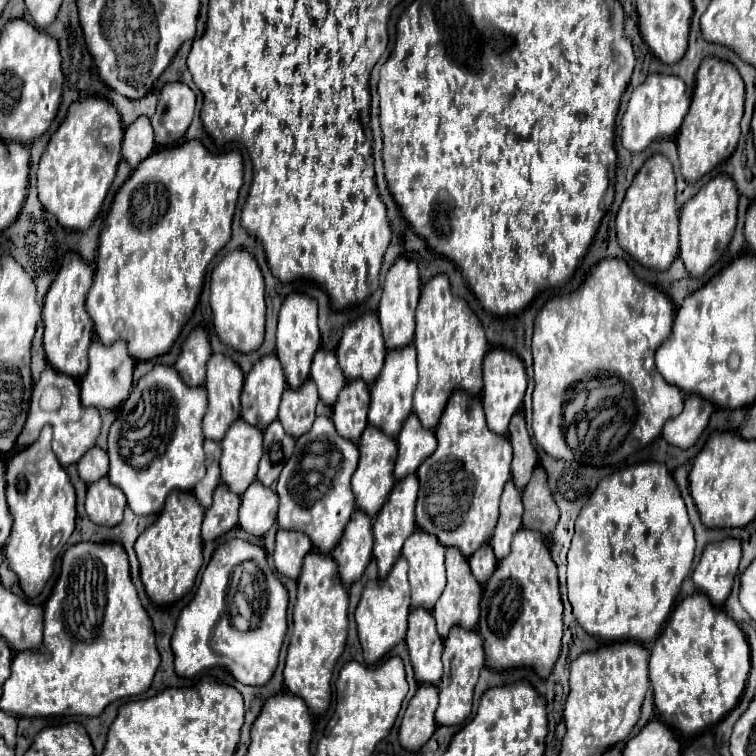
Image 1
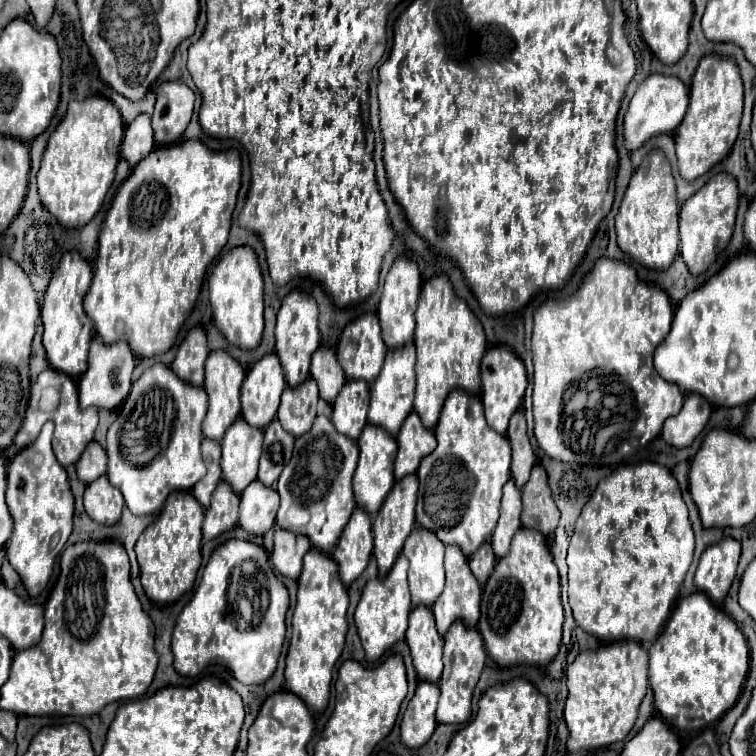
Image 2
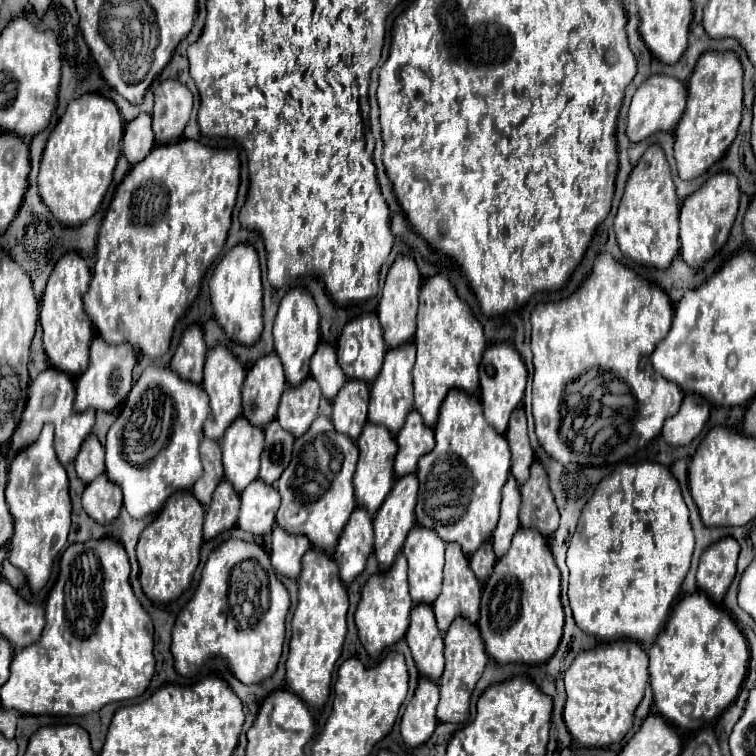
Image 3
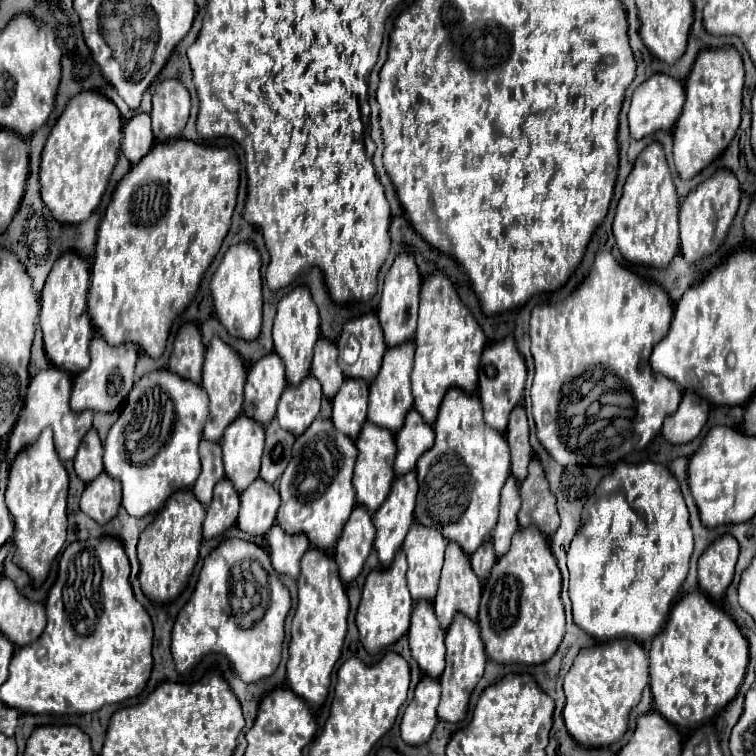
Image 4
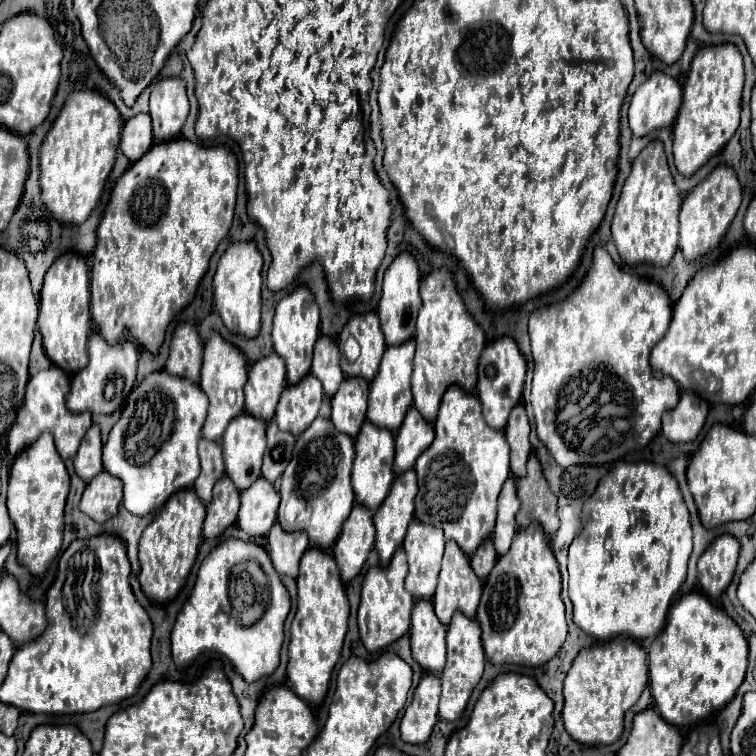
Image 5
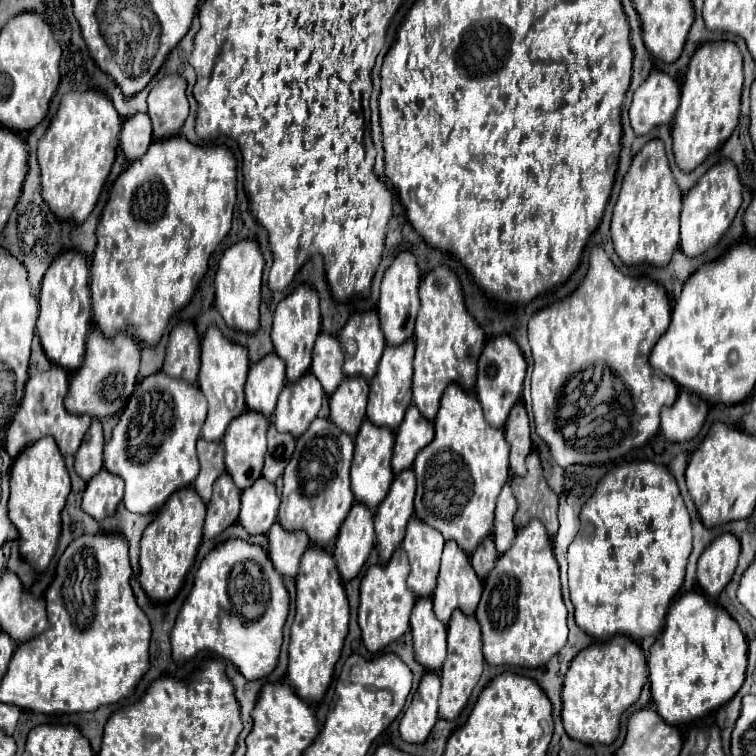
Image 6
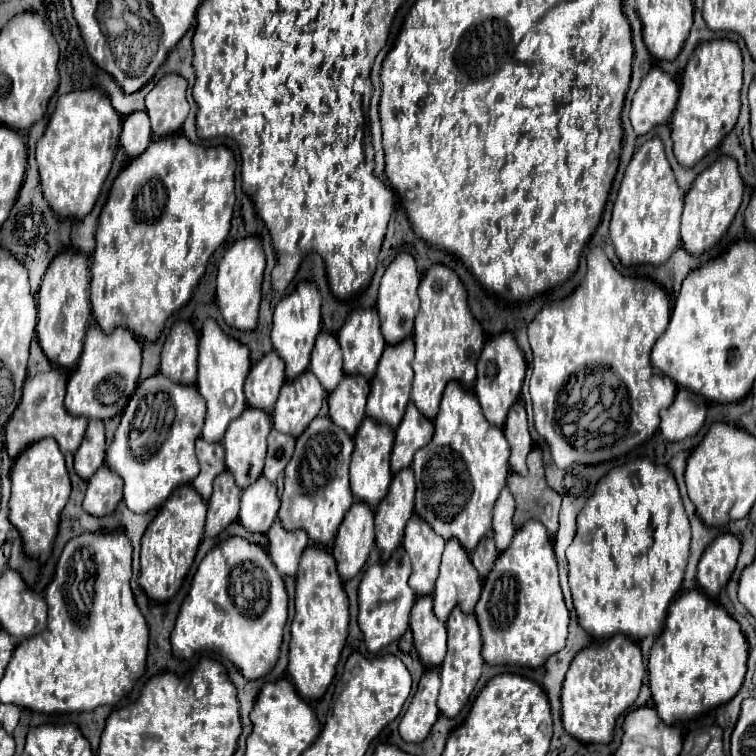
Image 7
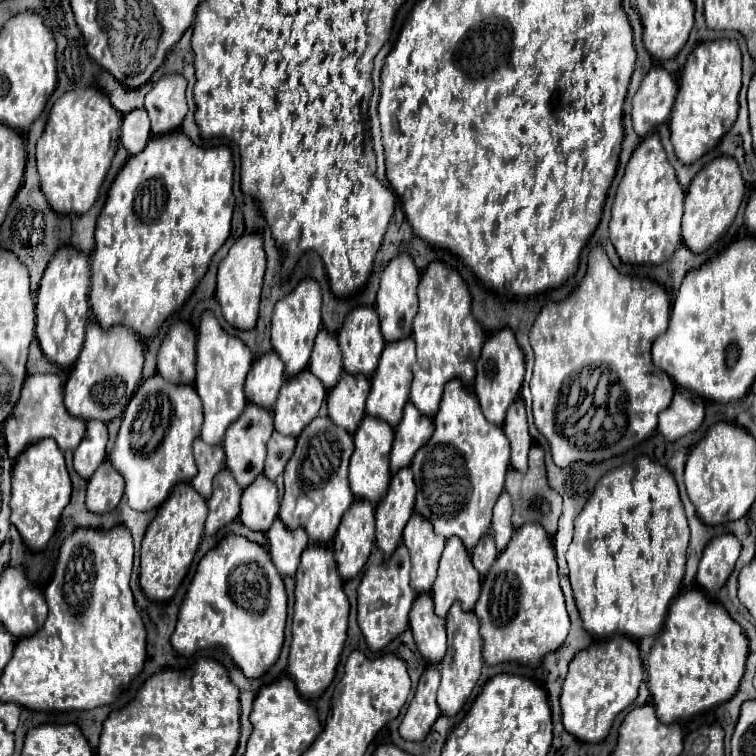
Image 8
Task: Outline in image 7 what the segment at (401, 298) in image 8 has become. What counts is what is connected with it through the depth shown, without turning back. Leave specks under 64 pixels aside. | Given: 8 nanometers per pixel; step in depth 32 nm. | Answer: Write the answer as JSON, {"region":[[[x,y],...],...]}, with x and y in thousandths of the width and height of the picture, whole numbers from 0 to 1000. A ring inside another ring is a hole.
{"region":[[[529,333],[505,365],[497,410],[500,410],[500,418],[505,423],[505,442],[511,444],[513,455],[526,455],[526,450],[537,450],[537,444],[545,444],[548,421],[550,421],[553,405],[556,405],[556,397],[550,389],[553,373],[556,373],[556,362],[553,362],[553,354],[550,354],[545,336],[540,336],[540,333]]]}

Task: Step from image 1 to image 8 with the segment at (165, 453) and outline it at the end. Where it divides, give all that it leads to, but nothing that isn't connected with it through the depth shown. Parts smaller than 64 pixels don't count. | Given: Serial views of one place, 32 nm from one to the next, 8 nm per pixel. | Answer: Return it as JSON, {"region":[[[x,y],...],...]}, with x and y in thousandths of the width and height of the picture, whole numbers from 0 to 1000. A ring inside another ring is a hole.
{"region":[[[214,497],[193,500],[172,526],[161,561],[143,603],[146,614],[164,630],[164,656],[180,677],[212,672],[225,648],[238,638],[251,638],[262,619],[254,601],[254,585],[267,566],[267,529],[257,511],[225,508]]]}

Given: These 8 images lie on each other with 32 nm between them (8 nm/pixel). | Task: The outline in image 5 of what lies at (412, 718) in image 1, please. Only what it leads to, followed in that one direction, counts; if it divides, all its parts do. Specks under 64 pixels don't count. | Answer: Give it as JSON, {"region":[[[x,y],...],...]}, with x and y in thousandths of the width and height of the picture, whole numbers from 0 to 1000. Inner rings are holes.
{"region":[[[561,892],[545,931],[537,937],[529,952],[532,979],[540,984],[561,984],[574,958],[579,955],[579,926],[582,926],[582,897],[571,892]]]}

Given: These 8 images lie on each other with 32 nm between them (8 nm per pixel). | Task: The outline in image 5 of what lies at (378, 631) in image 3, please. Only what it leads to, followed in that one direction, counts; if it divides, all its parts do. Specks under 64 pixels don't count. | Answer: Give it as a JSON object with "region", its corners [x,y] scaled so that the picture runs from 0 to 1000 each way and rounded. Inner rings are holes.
{"region":[[[526,725],[519,743],[511,751],[495,749],[487,754],[481,765],[479,796],[474,804],[474,831],[476,831],[476,847],[487,862],[500,862],[516,854],[529,841],[534,841],[542,831],[542,810],[548,802],[548,791],[534,775],[537,759],[540,759],[537,733],[532,725]]]}

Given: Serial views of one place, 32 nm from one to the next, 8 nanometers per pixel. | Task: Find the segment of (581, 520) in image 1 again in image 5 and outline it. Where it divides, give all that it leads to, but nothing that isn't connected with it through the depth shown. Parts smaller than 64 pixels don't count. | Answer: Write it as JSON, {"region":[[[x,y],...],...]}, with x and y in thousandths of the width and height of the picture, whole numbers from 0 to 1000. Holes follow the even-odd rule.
{"region":[[[816,611],[791,638],[786,656],[775,661],[770,672],[770,701],[751,725],[759,825],[791,847],[807,847],[810,841],[865,844],[878,831],[886,796],[907,767],[913,733],[913,683],[894,632],[876,614]]]}

